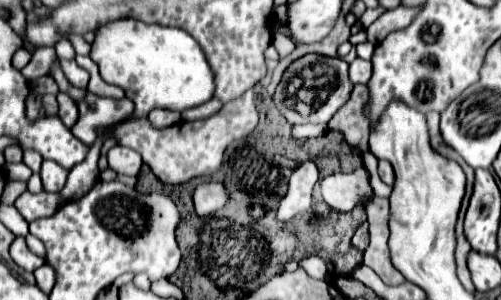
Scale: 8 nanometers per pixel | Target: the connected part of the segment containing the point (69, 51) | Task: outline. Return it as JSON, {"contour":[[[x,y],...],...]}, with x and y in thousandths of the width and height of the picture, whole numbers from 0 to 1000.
{"contour":[[[134,130],[116,140],[108,160],[118,197],[146,197],[150,190],[150,167]]]}

